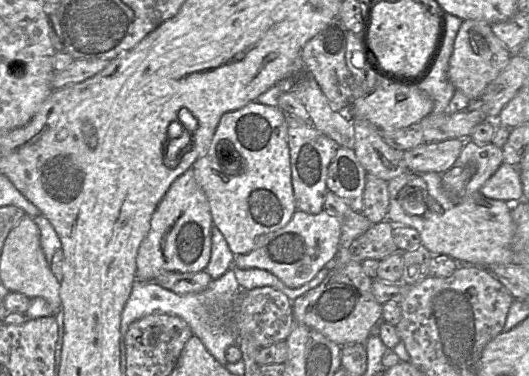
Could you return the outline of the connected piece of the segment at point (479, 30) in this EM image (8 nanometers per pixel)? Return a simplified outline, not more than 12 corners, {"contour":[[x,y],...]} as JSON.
{"contour":[[463,20],[448,78],[475,100],[511,53],[491,24]]}

